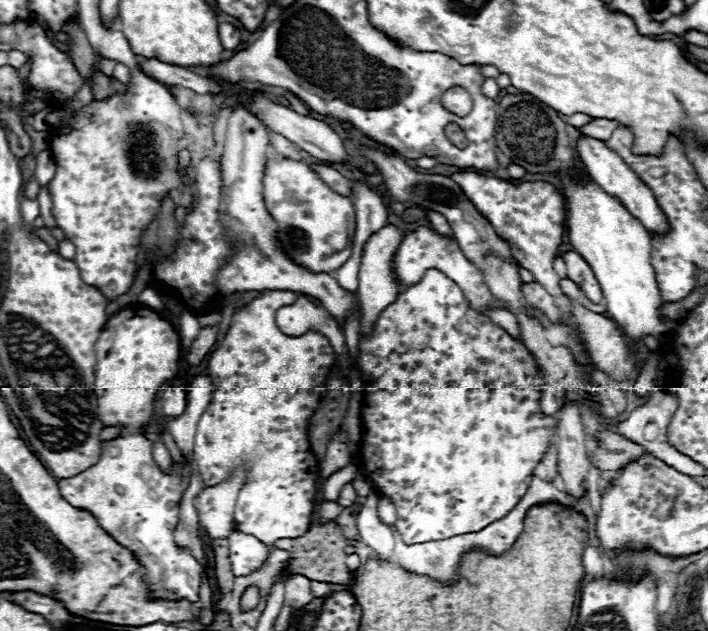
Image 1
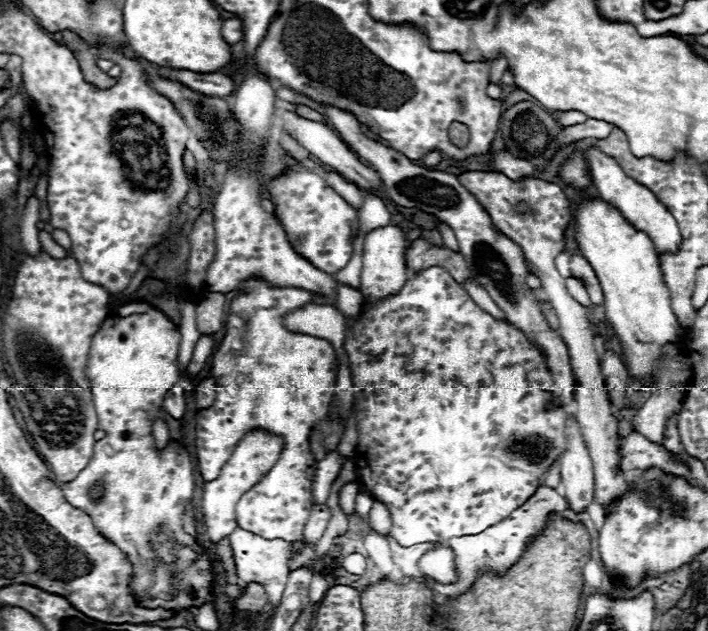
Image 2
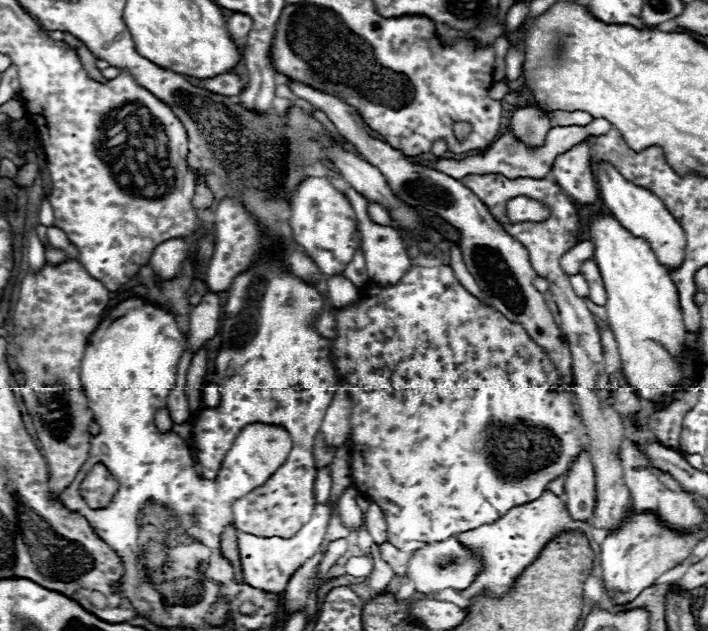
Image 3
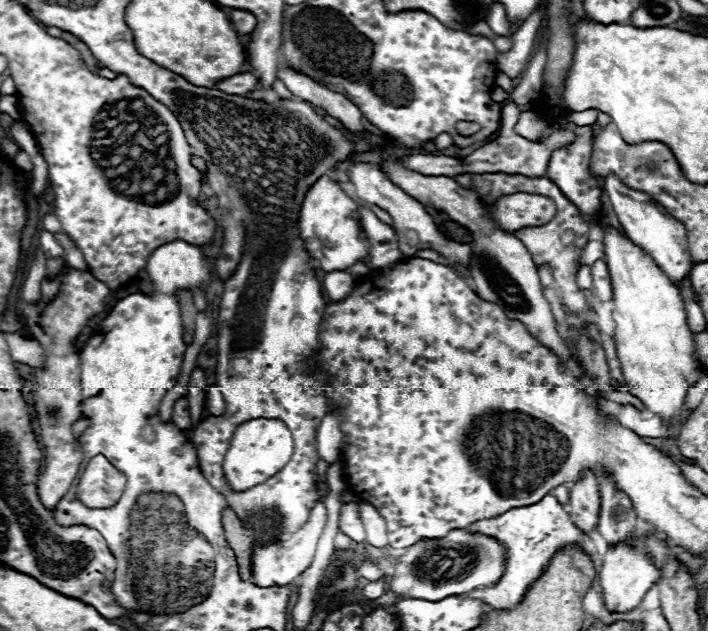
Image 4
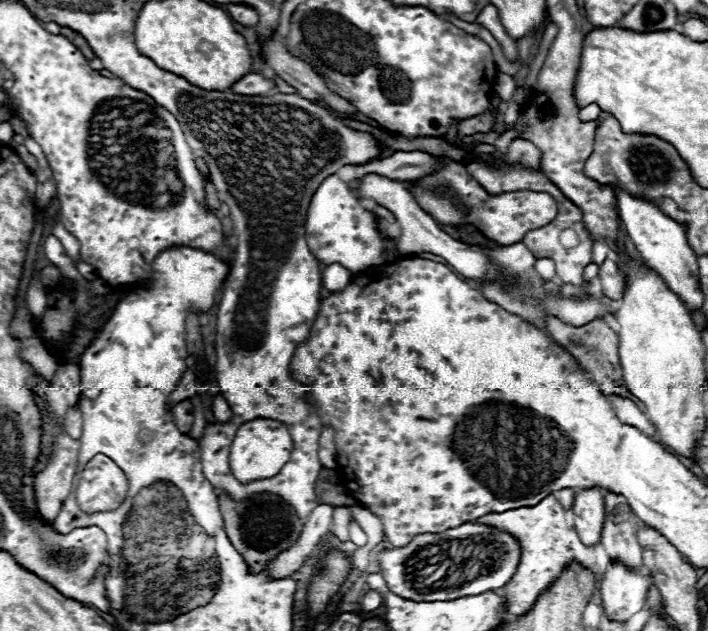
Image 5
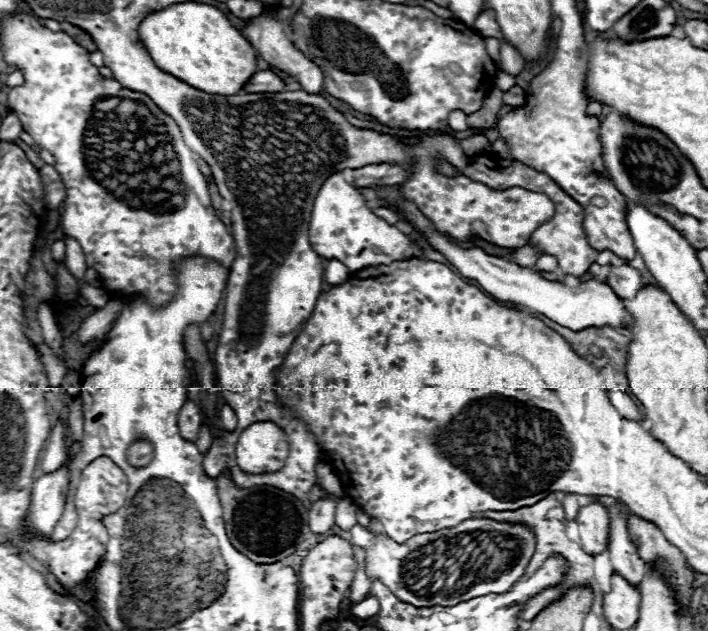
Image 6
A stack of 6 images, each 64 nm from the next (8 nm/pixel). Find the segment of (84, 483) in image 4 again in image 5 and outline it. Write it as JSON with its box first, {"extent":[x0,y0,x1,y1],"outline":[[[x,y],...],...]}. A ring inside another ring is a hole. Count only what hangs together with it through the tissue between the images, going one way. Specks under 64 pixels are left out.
{"extent":[76,454,128,514],"outline":[[[96,454],[76,486],[76,500],[88,514],[118,508],[128,490],[126,474],[104,454]]]}

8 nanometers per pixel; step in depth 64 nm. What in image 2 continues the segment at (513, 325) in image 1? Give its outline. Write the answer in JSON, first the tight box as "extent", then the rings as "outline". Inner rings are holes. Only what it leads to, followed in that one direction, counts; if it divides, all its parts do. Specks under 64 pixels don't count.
{"extent":[464,280,508,322],"outline":[[[468,280],[466,284],[464,284],[464,288],[468,290],[468,294],[470,294],[470,298],[484,310],[484,312],[488,312],[492,318],[496,318],[496,320],[504,320],[504,322],[508,322],[508,318],[506,318],[506,314],[492,302],[492,298],[488,296],[488,292],[484,290],[484,288],[480,288],[476,282],[472,282],[472,280]]]}

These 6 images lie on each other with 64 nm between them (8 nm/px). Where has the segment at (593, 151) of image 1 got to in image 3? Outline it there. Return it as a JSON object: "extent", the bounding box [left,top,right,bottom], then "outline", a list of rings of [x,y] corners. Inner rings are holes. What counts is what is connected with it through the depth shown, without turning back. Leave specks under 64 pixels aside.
{"extent":[594,162,686,268],"outline":[[[594,162],[594,176],[598,182],[598,192],[602,196],[604,206],[620,220],[622,226],[626,226],[634,236],[642,236],[650,242],[652,252],[656,254],[658,262],[666,268],[678,266],[684,258],[686,248],[686,236],[682,226],[676,222],[676,218],[666,210],[666,206],[646,188],[636,186],[634,182],[626,180],[612,164],[608,162]]]}

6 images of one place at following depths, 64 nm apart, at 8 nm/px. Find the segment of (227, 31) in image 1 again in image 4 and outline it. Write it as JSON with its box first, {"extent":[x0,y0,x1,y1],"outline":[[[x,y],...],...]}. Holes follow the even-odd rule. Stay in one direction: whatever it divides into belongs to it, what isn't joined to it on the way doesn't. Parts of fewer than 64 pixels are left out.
{"extent":[230,10,256,34],"outline":[[[232,10],[230,12],[230,22],[232,22],[232,28],[236,30],[236,34],[250,34],[256,26],[256,18],[246,12],[246,10]]]}

